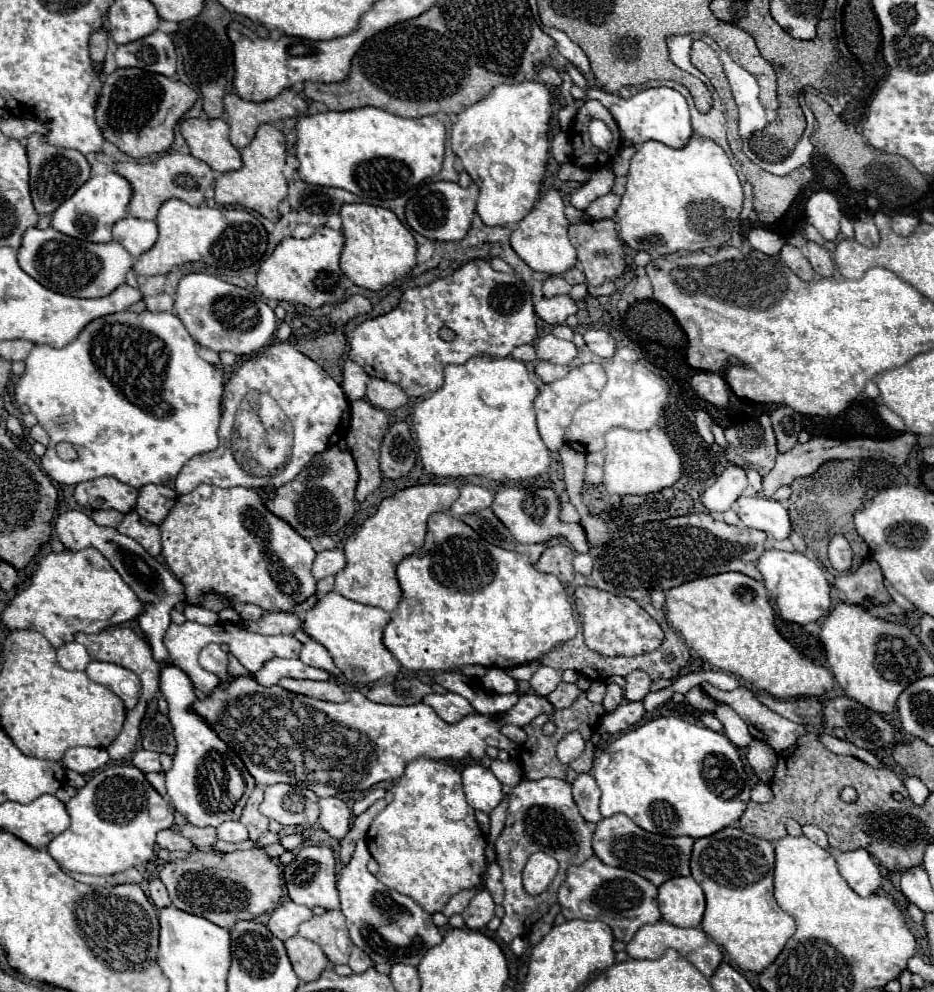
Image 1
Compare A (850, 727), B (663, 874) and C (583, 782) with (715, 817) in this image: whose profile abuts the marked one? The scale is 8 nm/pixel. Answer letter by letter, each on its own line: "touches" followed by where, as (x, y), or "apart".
A: apart
B: touches (646, 829)
C: touches (600, 793)

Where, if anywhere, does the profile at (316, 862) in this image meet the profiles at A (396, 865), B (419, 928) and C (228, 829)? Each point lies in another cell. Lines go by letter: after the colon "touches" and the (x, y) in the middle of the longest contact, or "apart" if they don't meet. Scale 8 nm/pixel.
A: apart
B: touches (337, 892)
C: apart

